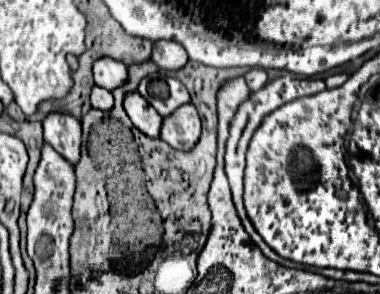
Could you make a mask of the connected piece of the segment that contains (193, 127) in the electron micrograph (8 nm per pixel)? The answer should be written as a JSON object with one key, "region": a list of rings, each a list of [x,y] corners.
{"region":[[[191,102],[181,106],[181,110],[175,110],[169,114],[169,118],[163,118],[161,126],[161,140],[165,140],[173,148],[191,150],[201,134],[201,120]]]}

